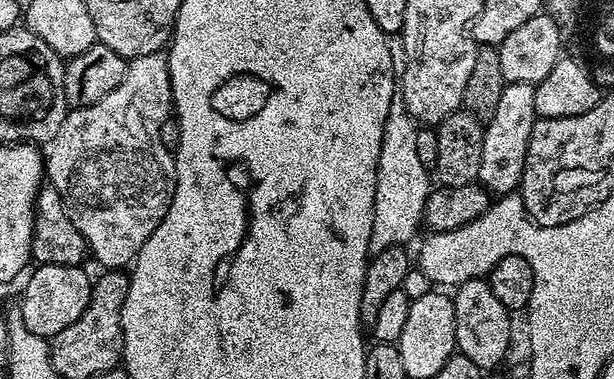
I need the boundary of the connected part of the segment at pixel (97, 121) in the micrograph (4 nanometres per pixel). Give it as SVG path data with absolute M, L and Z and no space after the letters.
M158 51L130 60L121 85L105 93L101 101L68 110L65 121L61 121L61 129L57 129L57 137L50 141L45 157L48 182L57 189L69 213L69 221L73 221L77 233L85 237L90 258L96 259L100 268L123 269L134 264L141 245L149 241L153 229L157 229L165 213L169 213L175 192L175 157L169 147L167 151L159 130L172 115L167 57L163 51Z

